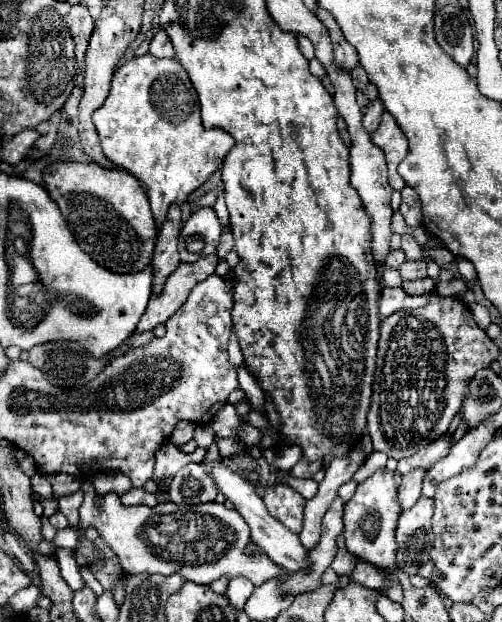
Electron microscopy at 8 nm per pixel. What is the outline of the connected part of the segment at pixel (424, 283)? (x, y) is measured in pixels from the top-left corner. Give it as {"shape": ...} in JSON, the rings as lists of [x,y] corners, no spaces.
{"shape":[[[425,277],[425,279],[413,281],[413,283],[403,283],[403,289],[409,295],[423,295],[423,293],[429,293],[435,289],[435,281],[431,277]]]}

